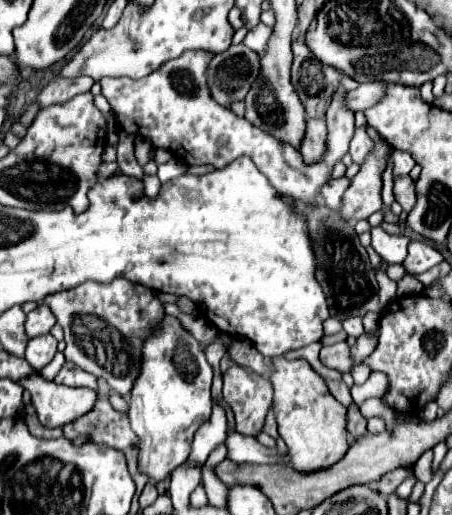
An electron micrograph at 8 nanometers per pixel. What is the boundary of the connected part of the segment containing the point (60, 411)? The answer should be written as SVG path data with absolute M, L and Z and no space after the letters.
M39 374L23 378L19 384L31 392L31 402L39 414L39 422L47 428L61 428L77 420L79 416L91 412L97 400L91 388L47 382Z

